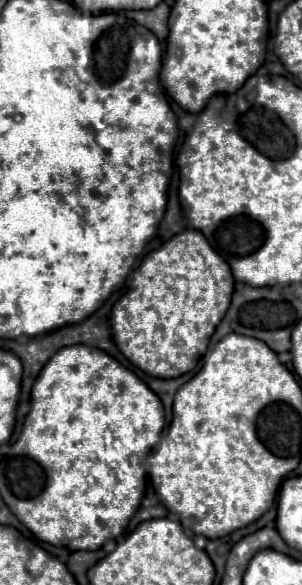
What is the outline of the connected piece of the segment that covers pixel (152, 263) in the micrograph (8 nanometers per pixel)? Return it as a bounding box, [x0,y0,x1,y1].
[112,228,234,378]

